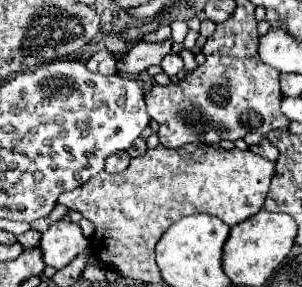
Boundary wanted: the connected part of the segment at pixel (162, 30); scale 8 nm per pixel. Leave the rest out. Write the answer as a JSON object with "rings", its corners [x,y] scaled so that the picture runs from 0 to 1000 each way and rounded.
{"rings":[[[533,87],[520,105],[477,122],[474,139],[487,146],[543,146],[566,132],[566,98],[560,87]]]}

